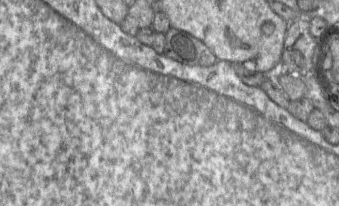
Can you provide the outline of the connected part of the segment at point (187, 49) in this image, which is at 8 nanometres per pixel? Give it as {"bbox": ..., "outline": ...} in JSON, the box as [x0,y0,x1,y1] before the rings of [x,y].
{"bbox":[164,27,218,66],"outline":[[[171,27],[166,33],[164,54],[187,65],[210,66],[218,59],[199,39],[187,31]]]}

